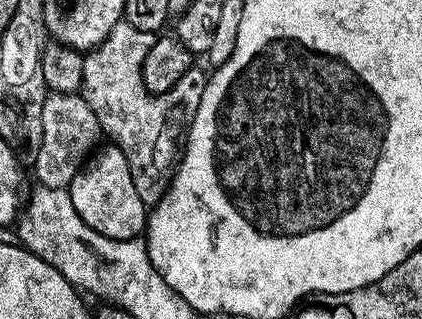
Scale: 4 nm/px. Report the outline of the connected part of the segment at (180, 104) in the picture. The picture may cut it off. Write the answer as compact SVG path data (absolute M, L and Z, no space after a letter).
M126 23L113 27L105 40L84 56L81 90L81 96L97 115L102 132L123 152L125 159L129 159L133 187L137 187L141 203L148 207L162 201L169 188L169 183L159 181L159 168L168 165L168 135L178 122L179 111L185 111L188 105L201 104L208 78L206 72L193 67L185 71L169 91L148 93L143 85L143 64L155 38L154 34L137 31L137 27Z

